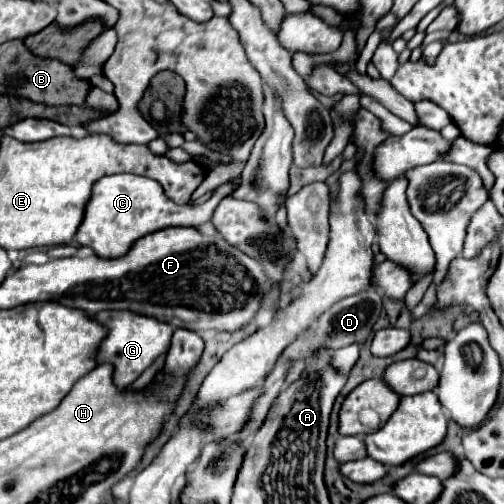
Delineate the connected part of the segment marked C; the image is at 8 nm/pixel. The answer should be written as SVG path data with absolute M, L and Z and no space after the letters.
M114 174L98 180L94 184L94 194L88 202L86 216L78 228L76 240L80 246L90 246L100 258L120 258L132 244L150 232L170 228L170 226L196 226L194 222L210 222L218 202L240 186L241 177L236 177L222 184L216 194L202 204L172 204L164 194L164 188L156 180L144 178L138 174Z

